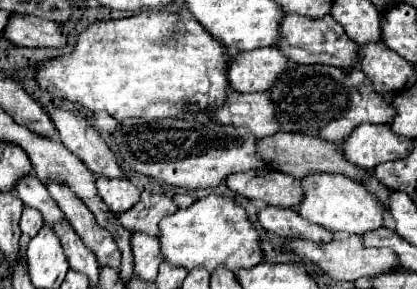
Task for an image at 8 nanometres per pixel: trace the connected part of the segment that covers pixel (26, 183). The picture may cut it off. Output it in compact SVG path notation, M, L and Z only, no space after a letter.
M36 176L22 178L16 186L16 192L18 192L18 198L24 202L24 206L30 206L42 212L44 222L48 226L54 226L64 220L62 210L58 210L58 204L50 198L46 186Z

